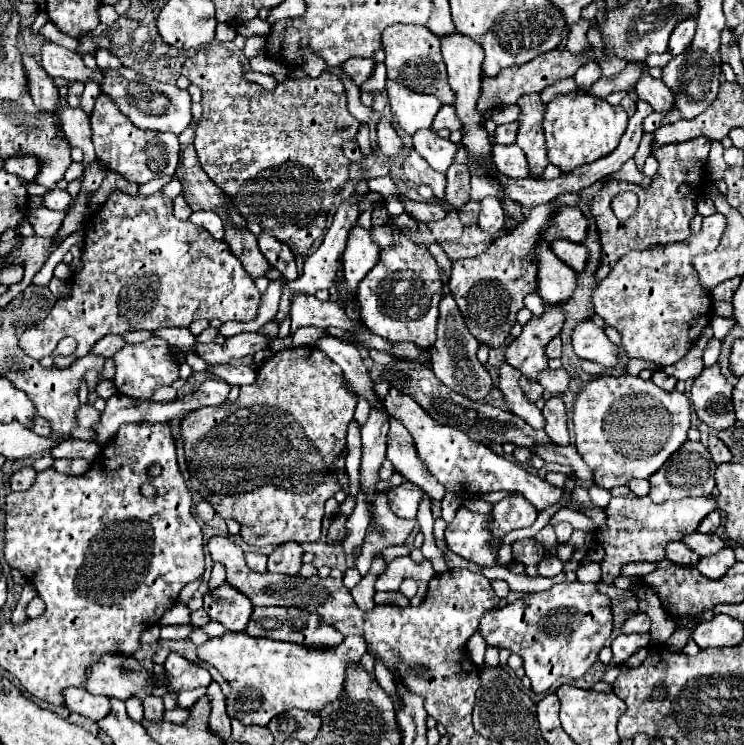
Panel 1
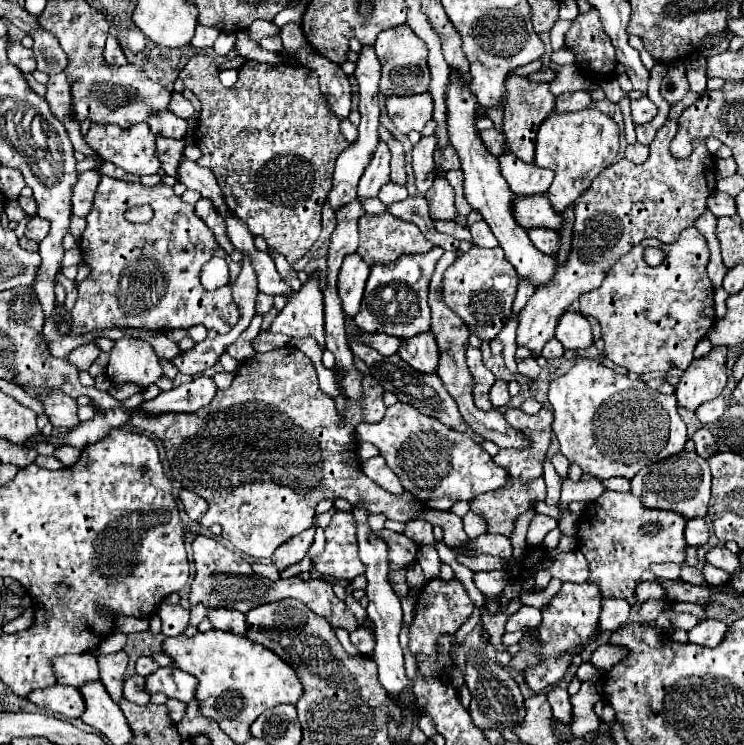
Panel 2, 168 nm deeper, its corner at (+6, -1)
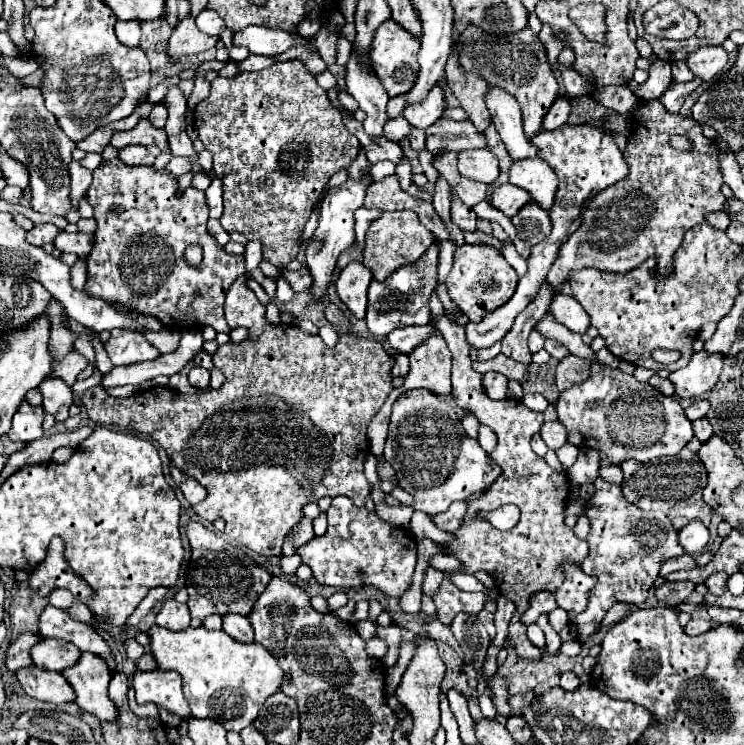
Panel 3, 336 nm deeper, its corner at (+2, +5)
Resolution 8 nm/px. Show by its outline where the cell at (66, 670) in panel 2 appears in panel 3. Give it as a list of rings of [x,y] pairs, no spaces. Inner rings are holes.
[[[44,639],[32,649],[32,659],[36,667],[58,673],[62,673],[66,667],[76,665],[80,655],[82,651],[76,645],[58,639]]]

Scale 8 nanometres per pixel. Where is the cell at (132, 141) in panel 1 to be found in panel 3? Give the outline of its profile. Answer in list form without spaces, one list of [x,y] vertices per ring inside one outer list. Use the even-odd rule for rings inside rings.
[[[156,105],[156,107],[152,109],[152,113],[150,113],[150,123],[152,123],[154,127],[164,127],[164,125],[166,125],[166,107]]]

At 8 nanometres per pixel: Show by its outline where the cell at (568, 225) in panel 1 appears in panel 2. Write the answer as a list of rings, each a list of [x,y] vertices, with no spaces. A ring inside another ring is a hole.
[[[532,195],[532,197],[514,197],[512,199],[512,213],[520,227],[548,227],[554,231],[562,229],[562,217],[554,213],[546,195]]]

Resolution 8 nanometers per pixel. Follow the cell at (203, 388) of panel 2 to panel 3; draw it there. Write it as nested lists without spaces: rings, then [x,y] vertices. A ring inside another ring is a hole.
[[[194,367],[188,373],[188,381],[190,381],[192,387],[198,389],[198,393],[206,393],[210,389],[210,371],[200,369],[200,367]]]

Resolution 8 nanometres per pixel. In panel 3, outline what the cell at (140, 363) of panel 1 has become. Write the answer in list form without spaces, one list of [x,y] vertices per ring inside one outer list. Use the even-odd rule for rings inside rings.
[[[114,329],[110,341],[104,347],[114,365],[134,365],[142,361],[152,361],[160,355],[160,351],[150,345],[144,335],[128,333],[124,329]]]

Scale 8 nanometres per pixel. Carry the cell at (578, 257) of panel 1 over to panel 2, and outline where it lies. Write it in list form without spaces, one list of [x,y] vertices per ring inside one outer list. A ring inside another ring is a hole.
[[[532,227],[532,229],[528,229],[528,237],[530,237],[532,245],[546,255],[550,255],[552,251],[556,251],[560,247],[560,235],[554,229]]]

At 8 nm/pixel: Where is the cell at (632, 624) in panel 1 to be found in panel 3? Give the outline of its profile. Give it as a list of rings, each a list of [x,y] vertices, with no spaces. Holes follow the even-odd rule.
[[[690,581],[662,583],[660,587],[656,587],[656,599],[664,607],[678,607],[690,597],[692,591],[694,591],[694,585]]]

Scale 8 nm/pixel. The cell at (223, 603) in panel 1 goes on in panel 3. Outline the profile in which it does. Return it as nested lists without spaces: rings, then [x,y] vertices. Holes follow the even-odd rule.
[[[226,613],[226,615],[222,617],[222,623],[224,623],[222,629],[224,629],[230,637],[234,637],[234,639],[238,639],[238,641],[242,641],[242,643],[254,641],[254,639],[252,639],[252,625],[250,625],[248,617],[238,615],[238,613]]]

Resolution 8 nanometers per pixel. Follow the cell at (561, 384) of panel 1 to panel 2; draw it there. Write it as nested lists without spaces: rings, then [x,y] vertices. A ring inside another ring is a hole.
[[[522,359],[522,361],[516,361],[516,363],[518,363],[518,373],[520,375],[526,375],[526,377],[534,379],[540,373],[540,367],[534,359]]]

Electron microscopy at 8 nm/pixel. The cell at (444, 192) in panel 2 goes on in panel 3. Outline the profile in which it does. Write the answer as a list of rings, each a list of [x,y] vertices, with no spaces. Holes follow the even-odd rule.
[[[452,193],[452,205],[450,205],[450,219],[454,225],[458,225],[462,231],[474,231],[476,229],[476,213],[462,205],[462,201],[458,201],[458,195]]]

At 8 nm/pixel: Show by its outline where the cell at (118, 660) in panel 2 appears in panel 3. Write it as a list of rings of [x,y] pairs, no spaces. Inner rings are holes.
[[[48,605],[40,615],[38,635],[48,637],[48,639],[70,641],[78,649],[94,653],[100,659],[104,659],[110,671],[116,671],[116,667],[118,667],[116,657],[112,655],[112,651],[110,651],[106,639],[102,637],[102,633],[98,633],[88,623],[80,623],[80,621],[72,619],[68,611],[62,611],[62,609],[56,609],[56,607]]]

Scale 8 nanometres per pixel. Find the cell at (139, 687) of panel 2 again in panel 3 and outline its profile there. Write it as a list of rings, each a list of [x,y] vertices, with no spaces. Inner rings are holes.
[[[128,639],[128,641],[124,643],[124,649],[126,649],[126,655],[128,655],[134,663],[144,655],[144,647],[142,647],[136,639]]]

